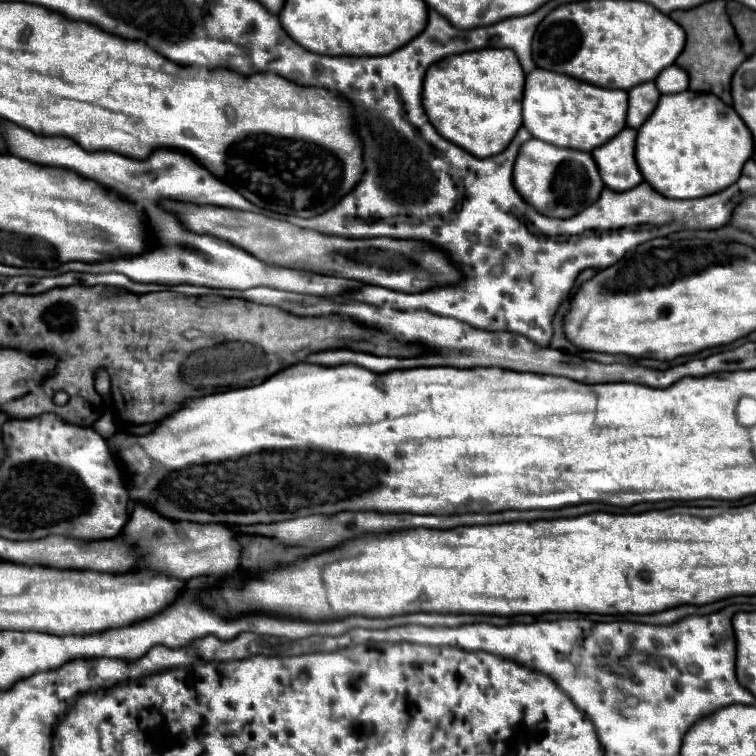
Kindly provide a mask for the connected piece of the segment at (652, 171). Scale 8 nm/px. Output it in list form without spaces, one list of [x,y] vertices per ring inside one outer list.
[[[675,93],[675,95],[661,95],[657,109],[645,121],[645,125],[637,133],[635,145],[635,159],[639,171],[649,185],[669,199],[697,199],[707,197],[711,193],[723,191],[725,187],[733,185],[741,175],[745,161],[753,155],[753,139],[747,125],[737,117],[735,109],[725,105],[719,97],[709,93]]]

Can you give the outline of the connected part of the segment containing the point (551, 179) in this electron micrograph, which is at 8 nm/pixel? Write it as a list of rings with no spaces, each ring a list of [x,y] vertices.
[[[529,139],[519,149],[513,169],[513,187],[537,213],[557,219],[569,219],[599,199],[603,181],[597,173],[597,165],[591,153],[557,149],[555,145]]]

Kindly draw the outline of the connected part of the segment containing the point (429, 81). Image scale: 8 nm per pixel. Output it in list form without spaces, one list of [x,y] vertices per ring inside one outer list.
[[[479,49],[433,63],[423,83],[423,109],[431,125],[457,147],[485,159],[501,153],[521,127],[525,73],[511,49]]]

